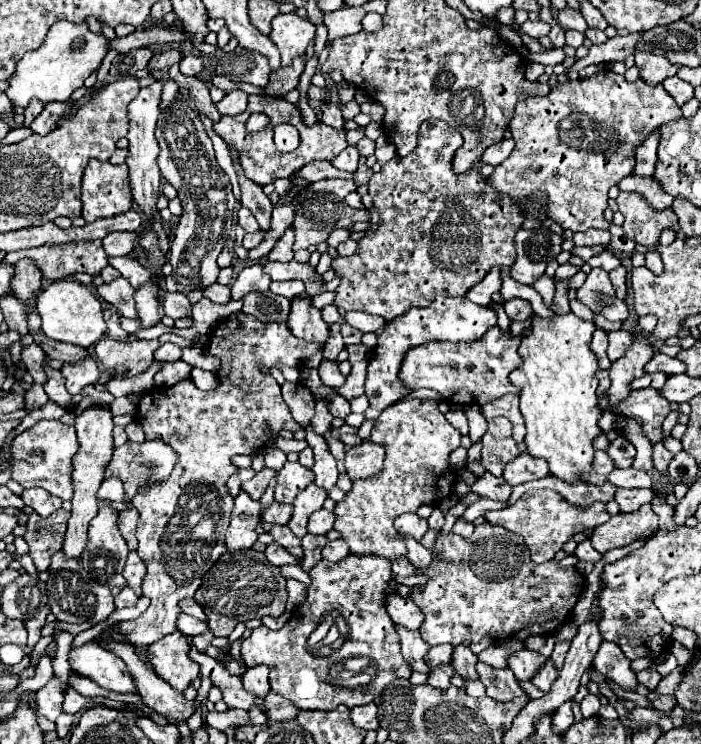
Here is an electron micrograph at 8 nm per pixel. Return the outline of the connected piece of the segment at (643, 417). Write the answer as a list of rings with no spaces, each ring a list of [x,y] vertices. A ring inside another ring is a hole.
[[[637,389],[631,391],[631,397],[627,397],[621,403],[621,415],[637,417],[645,429],[645,437],[651,443],[657,443],[663,439],[663,419],[669,415],[671,403],[661,397],[659,389]]]

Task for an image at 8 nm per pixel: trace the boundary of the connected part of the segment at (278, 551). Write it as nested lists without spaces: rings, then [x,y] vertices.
[[[277,543],[267,545],[265,555],[267,555],[269,563],[273,563],[273,565],[299,565],[299,559],[295,555],[291,555],[285,547],[277,545]]]

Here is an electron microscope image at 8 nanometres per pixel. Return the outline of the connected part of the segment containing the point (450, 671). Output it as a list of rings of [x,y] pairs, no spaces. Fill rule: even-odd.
[[[441,665],[441,667],[435,667],[435,669],[429,673],[427,683],[433,685],[433,687],[437,687],[437,689],[449,689],[453,675],[455,675],[453,665]]]

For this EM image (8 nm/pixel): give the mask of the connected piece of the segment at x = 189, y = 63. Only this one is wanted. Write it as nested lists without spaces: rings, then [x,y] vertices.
[[[185,55],[179,67],[183,75],[197,75],[203,69],[203,59],[199,55]]]

